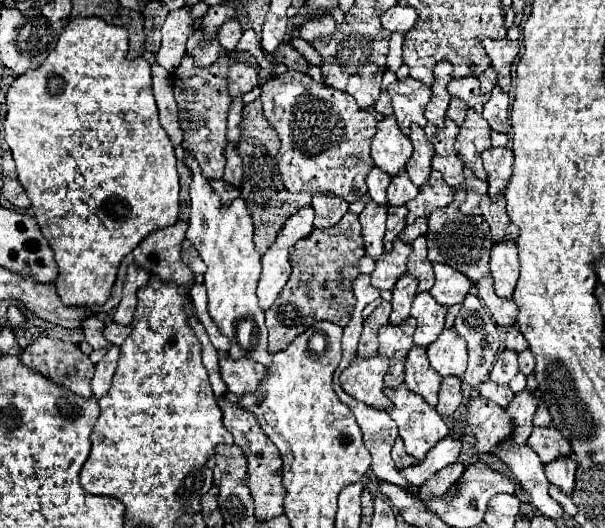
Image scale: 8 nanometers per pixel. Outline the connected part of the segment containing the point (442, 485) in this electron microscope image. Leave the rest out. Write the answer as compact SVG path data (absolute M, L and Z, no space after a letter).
M458 461L458 463L448 465L446 469L438 471L434 477L430 477L430 481L426 481L426 485L422 485L422 489L418 493L420 499L430 501L430 497L442 497L450 489L450 485L456 481L456 477L460 477L462 469L464 469L464 463Z

